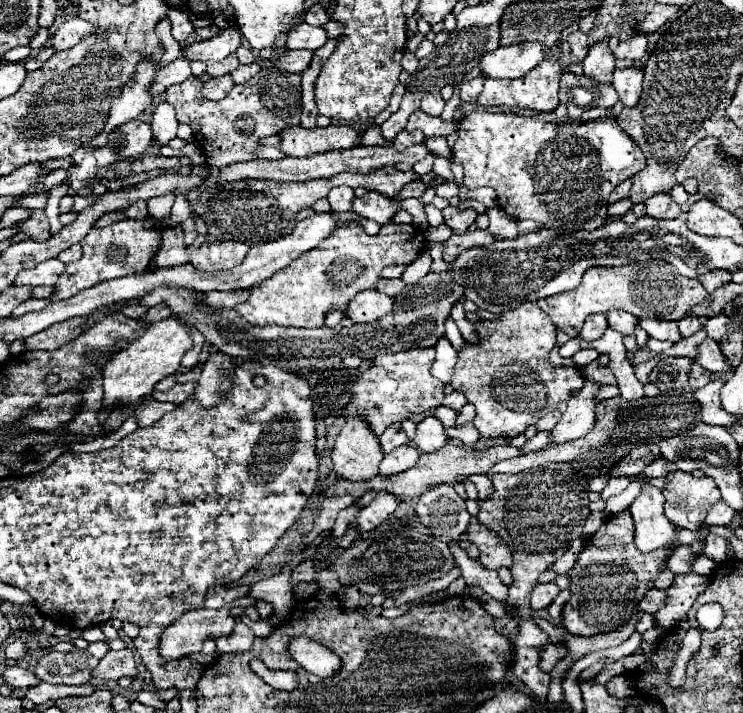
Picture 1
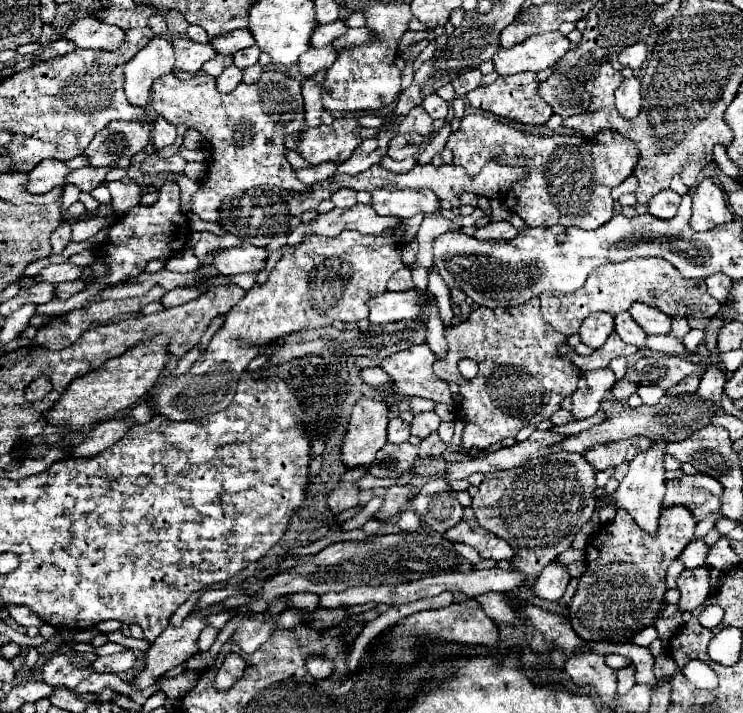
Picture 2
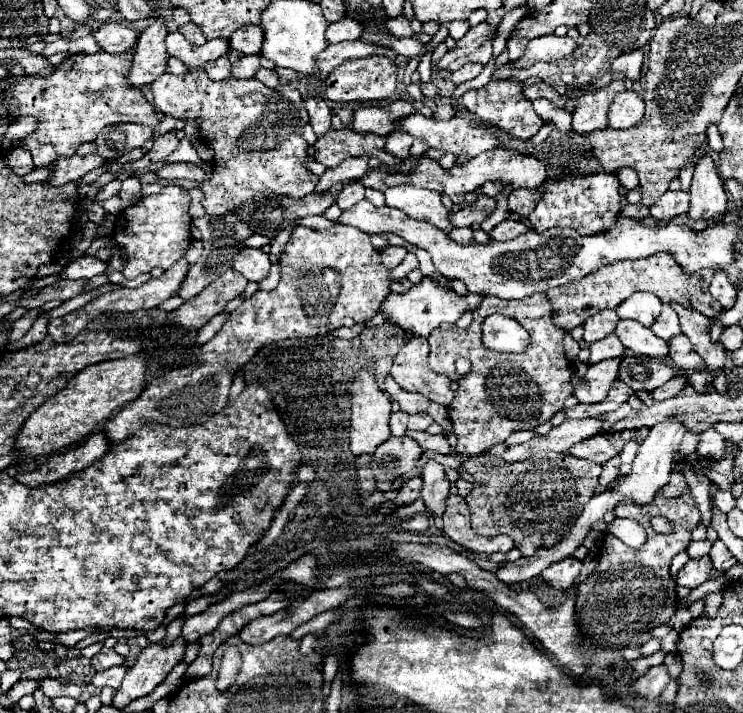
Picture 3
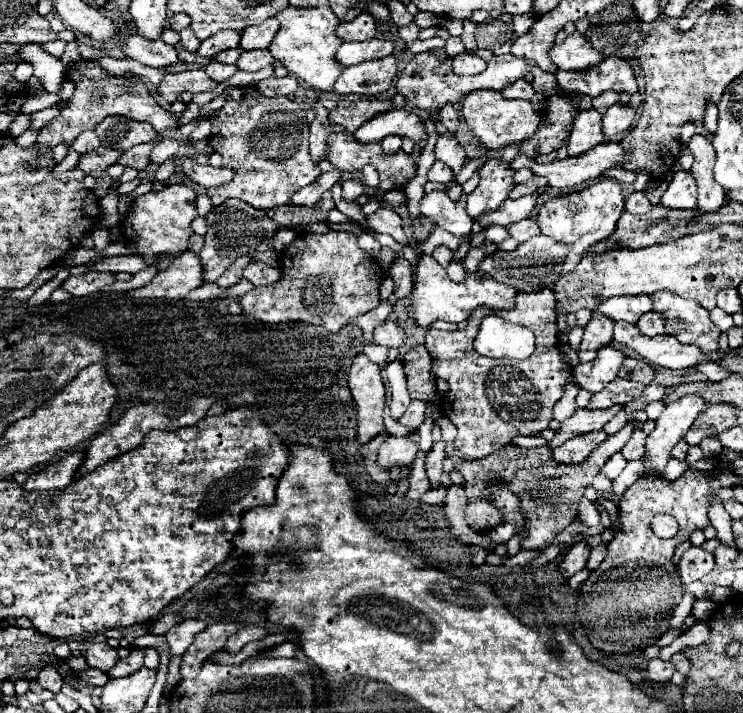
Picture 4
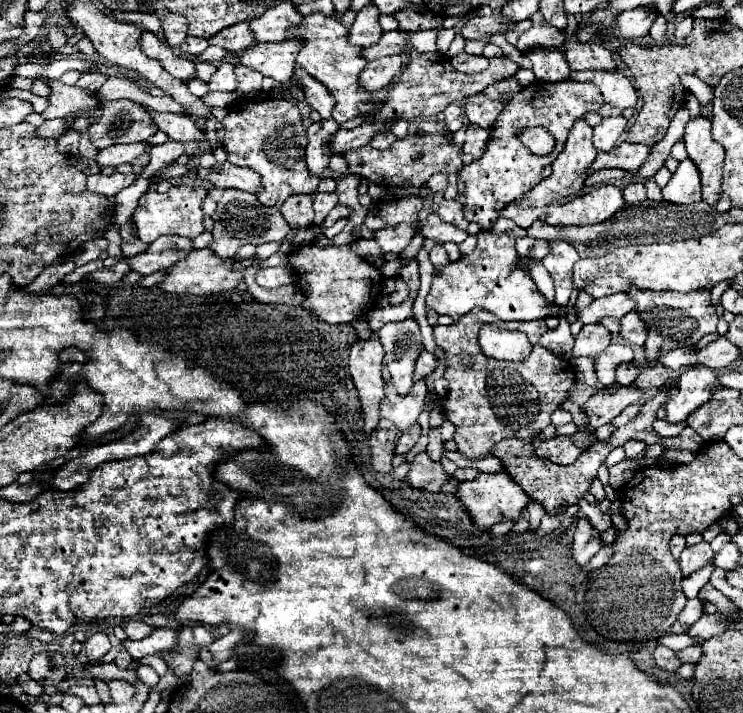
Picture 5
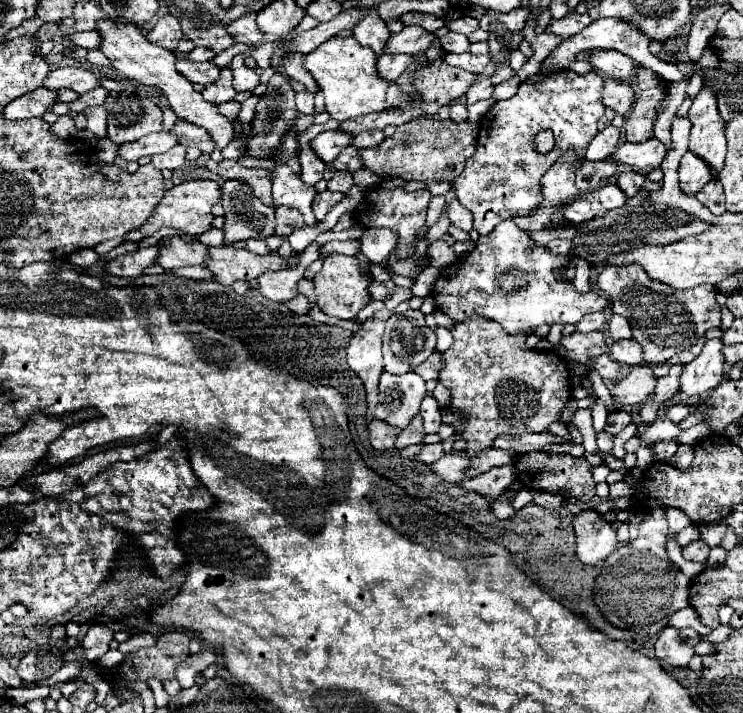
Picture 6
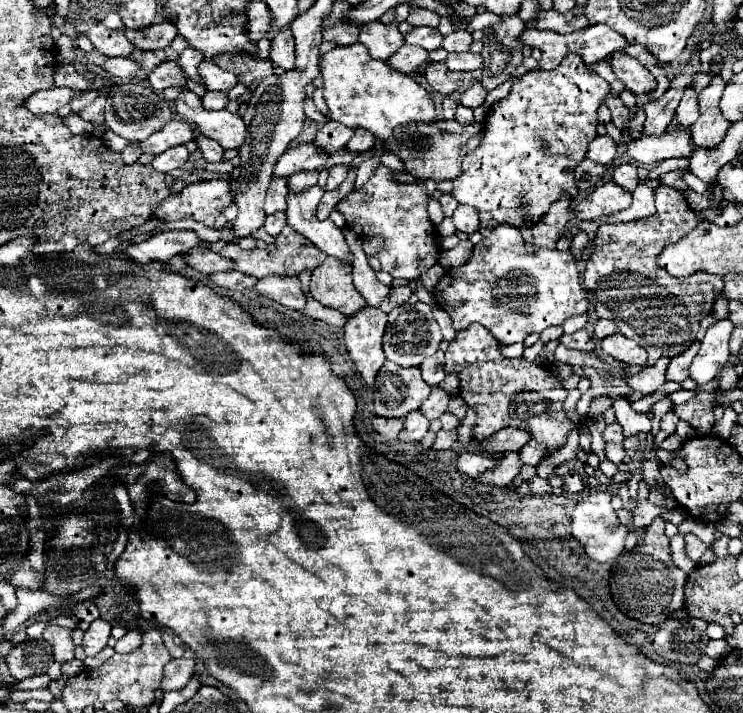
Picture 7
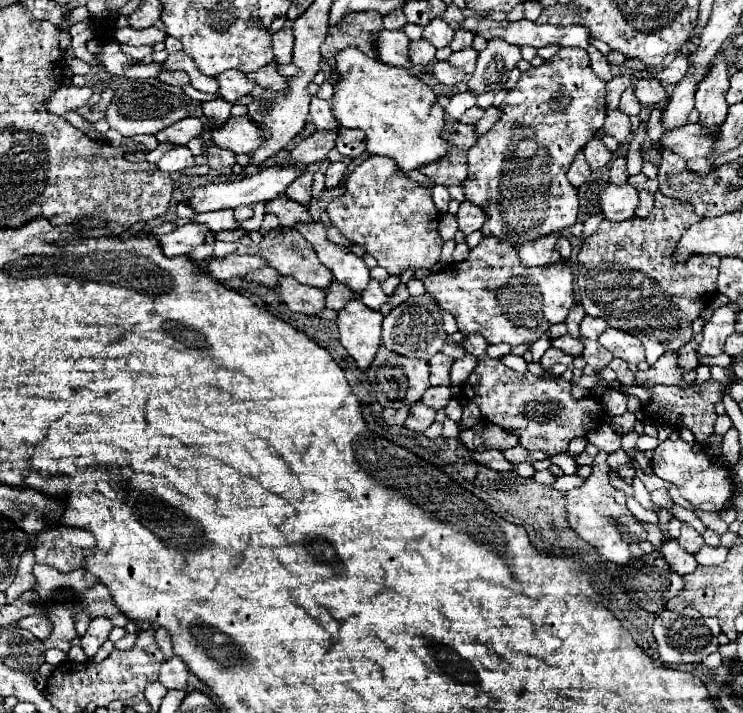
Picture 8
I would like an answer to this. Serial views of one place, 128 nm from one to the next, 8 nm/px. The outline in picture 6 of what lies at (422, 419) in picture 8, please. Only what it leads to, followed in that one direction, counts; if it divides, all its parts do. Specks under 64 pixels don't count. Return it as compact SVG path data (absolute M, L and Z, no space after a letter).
M420 416L412 418L412 422L398 434L398 438L396 438L396 450L402 450L402 448L406 448L410 444L422 442L424 434L426 432L424 432L424 426L422 426L422 418Z

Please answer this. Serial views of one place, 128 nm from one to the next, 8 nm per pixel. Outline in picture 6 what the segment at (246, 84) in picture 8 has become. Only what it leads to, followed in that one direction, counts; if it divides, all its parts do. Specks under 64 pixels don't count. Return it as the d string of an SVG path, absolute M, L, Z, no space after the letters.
M180 58L176 62L176 70L186 76L190 82L198 82L208 86L210 82L216 82L216 78L220 78L220 68L208 60L208 62L190 62L186 58Z

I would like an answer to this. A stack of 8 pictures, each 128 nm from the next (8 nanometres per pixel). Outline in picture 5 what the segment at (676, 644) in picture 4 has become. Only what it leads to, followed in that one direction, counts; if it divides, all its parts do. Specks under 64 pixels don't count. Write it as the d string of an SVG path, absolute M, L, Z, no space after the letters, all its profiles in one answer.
M702 614L700 620L690 628L690 636L700 636L702 640L708 640L716 634L722 634L727 629L727 623L724 620L710 619L708 614Z

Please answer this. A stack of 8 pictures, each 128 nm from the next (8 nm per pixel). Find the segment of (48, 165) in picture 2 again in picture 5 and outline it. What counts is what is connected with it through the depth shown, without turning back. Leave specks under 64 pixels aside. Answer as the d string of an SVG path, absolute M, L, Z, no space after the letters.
M136 142L136 146L108 146L108 148L100 150L96 162L98 162L100 168L118 166L118 164L124 164L124 162L132 162L140 154L150 152L152 146L154 144L150 144L150 142Z

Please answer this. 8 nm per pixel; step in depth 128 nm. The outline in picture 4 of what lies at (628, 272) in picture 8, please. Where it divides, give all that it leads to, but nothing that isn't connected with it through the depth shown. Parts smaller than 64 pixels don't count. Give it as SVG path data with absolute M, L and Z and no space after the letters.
M670 290L654 292L654 312L664 314L666 334L682 344L696 344L700 350L710 352L718 348L720 328L710 320L708 310L696 300L684 300Z

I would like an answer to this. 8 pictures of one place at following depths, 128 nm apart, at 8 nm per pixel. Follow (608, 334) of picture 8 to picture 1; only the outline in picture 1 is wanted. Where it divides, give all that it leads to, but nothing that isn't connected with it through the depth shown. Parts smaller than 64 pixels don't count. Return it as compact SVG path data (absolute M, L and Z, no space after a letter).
M584 380L584 388L576 392L568 400L568 408L562 414L560 422L552 430L552 442L568 442L574 438L582 438L594 428L596 422L596 390L600 388L598 382L594 380Z

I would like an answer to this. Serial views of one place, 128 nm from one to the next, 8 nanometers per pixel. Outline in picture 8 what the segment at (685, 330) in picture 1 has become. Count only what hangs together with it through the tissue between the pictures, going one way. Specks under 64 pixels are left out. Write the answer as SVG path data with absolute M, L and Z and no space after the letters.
M584 316L582 322L580 322L580 334L582 338L588 338L588 340L598 340L598 336L608 328L608 324L602 320L602 318L596 318L596 316Z

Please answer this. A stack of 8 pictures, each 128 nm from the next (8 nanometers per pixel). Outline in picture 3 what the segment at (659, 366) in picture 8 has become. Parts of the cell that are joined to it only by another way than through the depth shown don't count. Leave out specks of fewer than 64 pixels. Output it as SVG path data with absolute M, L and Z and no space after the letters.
M582 418L582 420L564 420L560 426L552 428L546 436L536 436L530 442L510 446L506 450L506 460L526 460L532 454L540 450L554 450L554 452L566 452L570 446L582 442L584 438L590 438L602 430L604 420L602 418Z

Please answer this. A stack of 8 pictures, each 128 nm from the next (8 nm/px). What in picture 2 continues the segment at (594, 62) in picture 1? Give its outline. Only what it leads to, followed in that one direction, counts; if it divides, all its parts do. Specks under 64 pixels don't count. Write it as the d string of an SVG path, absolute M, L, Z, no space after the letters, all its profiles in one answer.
M602 64L596 78L592 82L586 82L584 86L592 94L590 106L586 108L584 114L614 106L614 90L620 86L620 82L624 82L624 76L618 70L614 70L610 64Z

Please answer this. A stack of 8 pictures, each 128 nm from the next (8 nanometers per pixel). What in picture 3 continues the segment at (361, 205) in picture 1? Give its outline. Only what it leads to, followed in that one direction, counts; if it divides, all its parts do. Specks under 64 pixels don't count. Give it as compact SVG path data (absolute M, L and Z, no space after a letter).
M402 184L396 188L388 188L384 192L386 204L390 208L398 208L410 218L424 220L444 232L452 232L454 226L450 222L450 210L442 204L440 194L436 190L426 190L426 188L414 188L410 184Z

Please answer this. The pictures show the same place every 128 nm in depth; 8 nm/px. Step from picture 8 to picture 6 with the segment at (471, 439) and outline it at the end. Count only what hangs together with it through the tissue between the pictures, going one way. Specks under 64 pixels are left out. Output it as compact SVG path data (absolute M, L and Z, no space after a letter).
M542 432L542 434L520 434L520 436L506 436L502 434L500 438L496 438L496 442L492 442L492 448L502 448L502 450L512 450L516 454L526 454L526 452L534 452L540 450L546 444L552 442L570 442L570 440L562 440L550 432Z

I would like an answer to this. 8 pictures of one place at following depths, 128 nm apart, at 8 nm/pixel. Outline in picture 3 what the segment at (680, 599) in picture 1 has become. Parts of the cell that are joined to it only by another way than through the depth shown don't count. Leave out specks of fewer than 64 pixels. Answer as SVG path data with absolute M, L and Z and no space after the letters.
M708 556L700 560L688 560L684 568L676 574L676 582L688 588L698 588L710 578L710 572L712 572L712 560Z

